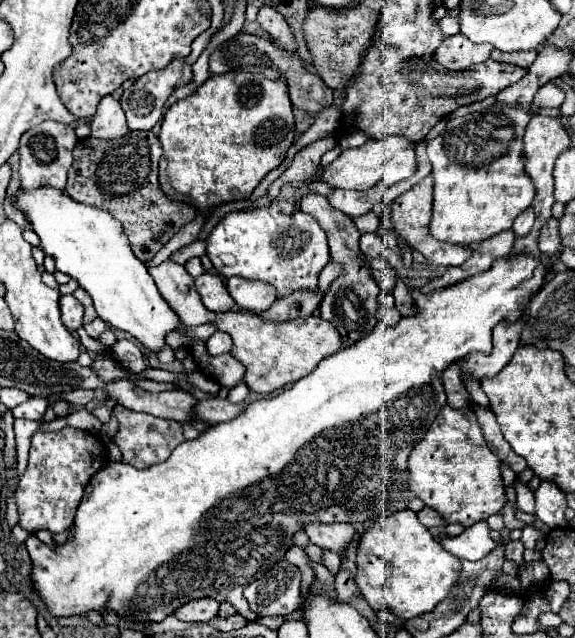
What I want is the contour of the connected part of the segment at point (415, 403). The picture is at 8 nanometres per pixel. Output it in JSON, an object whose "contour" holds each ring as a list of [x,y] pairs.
{"contour":[[[515,254],[511,258],[497,258],[493,266],[487,272],[475,274],[463,282],[457,282],[453,286],[447,286],[443,290],[435,290],[429,294],[423,294],[415,288],[409,288],[409,294],[413,298],[413,304],[417,308],[417,314],[403,316],[395,326],[385,326],[379,322],[373,332],[363,336],[359,342],[355,342],[349,348],[341,348],[333,356],[321,360],[321,364],[313,370],[313,374],[307,374],[305,378],[297,380],[291,388],[283,390],[281,394],[265,400],[257,400],[245,408],[243,414],[233,418],[231,422],[223,422],[217,426],[209,426],[197,440],[185,440],[179,444],[169,460],[155,464],[147,470],[137,470],[133,466],[121,464],[121,462],[109,462],[105,464],[87,484],[83,500],[75,514],[75,524],[69,530],[69,536],[63,544],[55,544],[55,548],[45,548],[33,534],[27,538],[27,552],[31,556],[31,582],[37,590],[41,602],[47,606],[47,610],[61,618],[61,616],[85,616],[89,612],[99,612],[101,616],[105,612],[115,612],[119,618],[125,618],[127,622],[163,622],[167,616],[171,616],[175,610],[179,610],[183,604],[197,600],[197,598],[215,598],[217,602],[231,602],[233,608],[249,622],[257,620],[253,612],[249,612],[249,604],[243,598],[245,586],[249,586],[257,576],[261,576],[265,570],[269,570],[273,564],[285,558],[285,552],[293,546],[291,538],[297,530],[301,530],[309,522],[367,522],[375,520],[375,516],[389,516],[397,510],[407,508],[407,500],[413,498],[413,494],[407,488],[407,458],[413,450],[413,446],[425,436],[433,420],[437,418],[439,410],[447,404],[447,396],[443,390],[441,374],[447,366],[461,360],[469,352],[491,352],[491,332],[497,324],[507,322],[513,324],[519,320],[529,306],[531,298],[541,290],[543,282],[547,278],[547,266],[531,256]]]}

